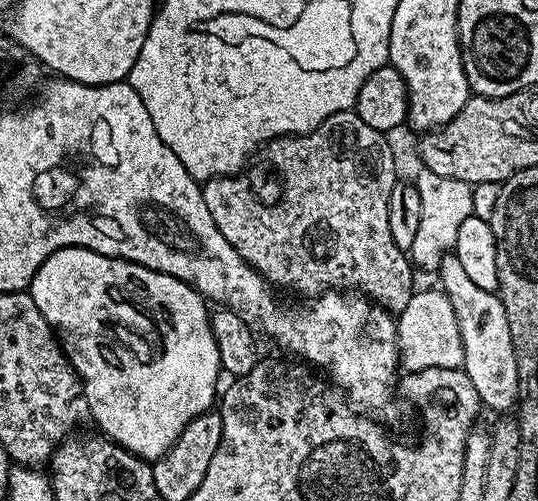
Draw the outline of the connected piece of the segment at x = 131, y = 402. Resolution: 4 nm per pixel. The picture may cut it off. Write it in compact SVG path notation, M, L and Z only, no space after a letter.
M61 248L59 252L52 253L46 259L44 266L40 266L28 291L30 297L36 302L36 306L40 306L40 314L44 314L44 318L53 328L58 343L61 344L62 351L66 353L71 366L78 371L78 376L82 380L82 389L88 398L92 424L95 424L98 427L95 429L113 444L119 444L121 448L128 450L133 456L140 457L141 460L153 462L160 459L174 445L176 438L180 438L180 434L184 434L184 426L188 426L192 418L209 412L215 407L216 397L220 392L218 376L221 377L223 371L220 350L216 346L216 338L212 334L210 325L212 312L211 309L206 309L208 307L206 297L200 295L192 286L180 282L180 278L145 268L130 260L118 260L114 256L105 256L87 248Z

